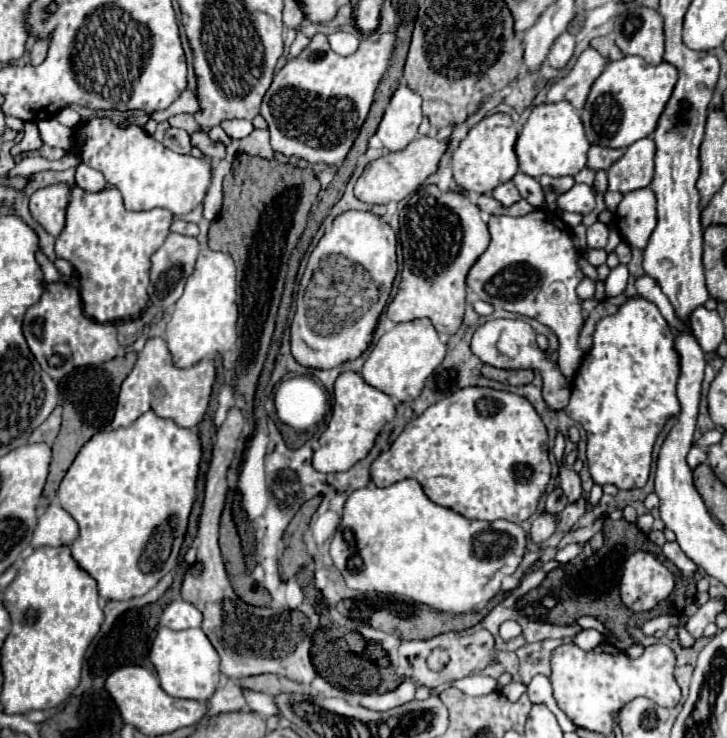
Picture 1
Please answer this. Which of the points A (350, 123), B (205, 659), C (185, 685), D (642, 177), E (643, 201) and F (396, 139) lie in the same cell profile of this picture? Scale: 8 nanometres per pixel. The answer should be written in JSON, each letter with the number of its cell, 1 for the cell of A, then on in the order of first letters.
{"A":1,"B":2,"C":2,"D":3,"E":4,"F":5}

